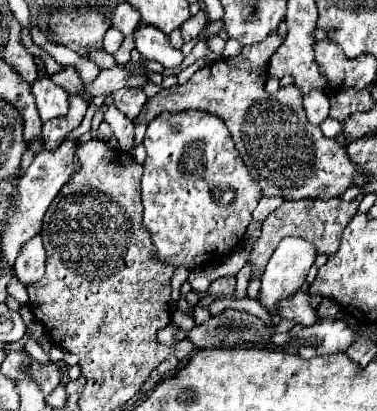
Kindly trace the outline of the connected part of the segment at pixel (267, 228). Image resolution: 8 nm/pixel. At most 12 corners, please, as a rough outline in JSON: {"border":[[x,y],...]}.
{"border":[[286,201],[250,253],[264,271],[288,235],[334,255],[358,201]]}

